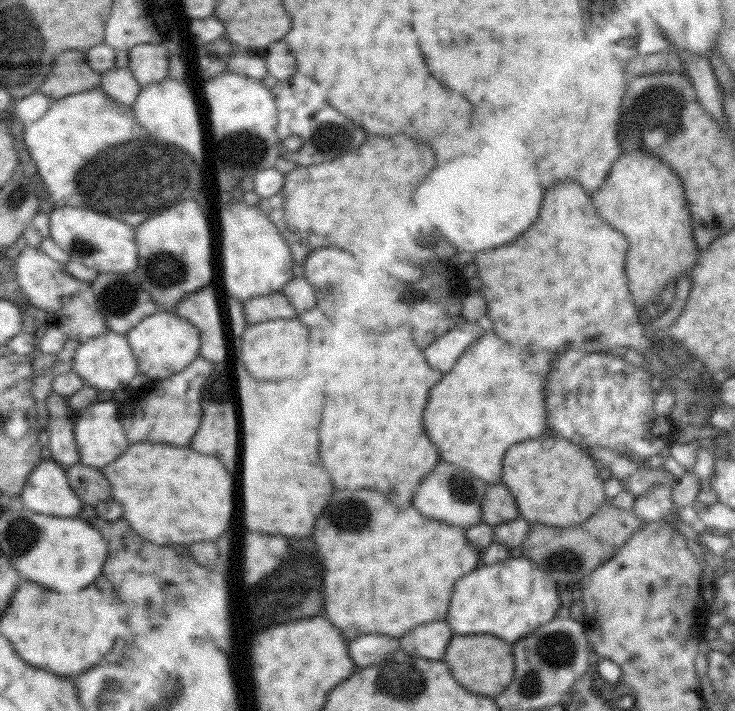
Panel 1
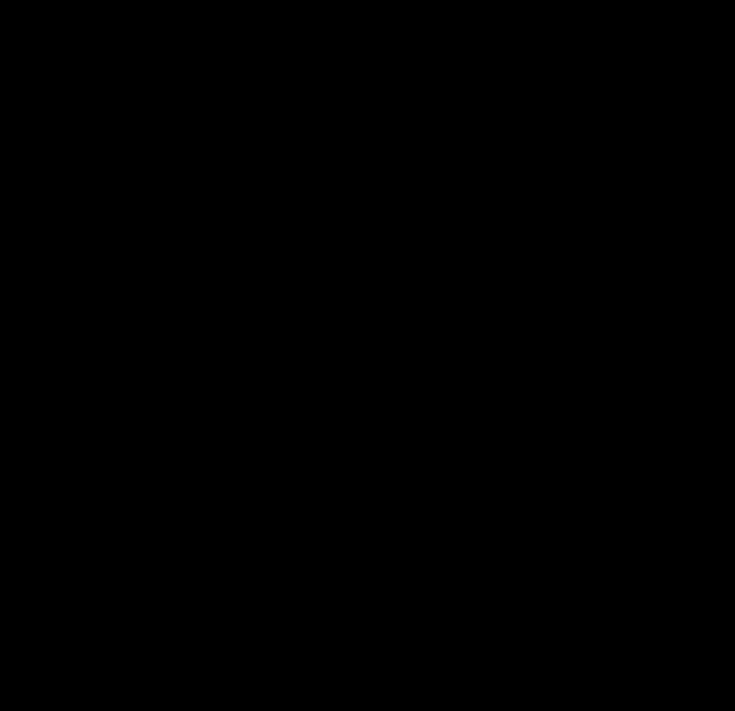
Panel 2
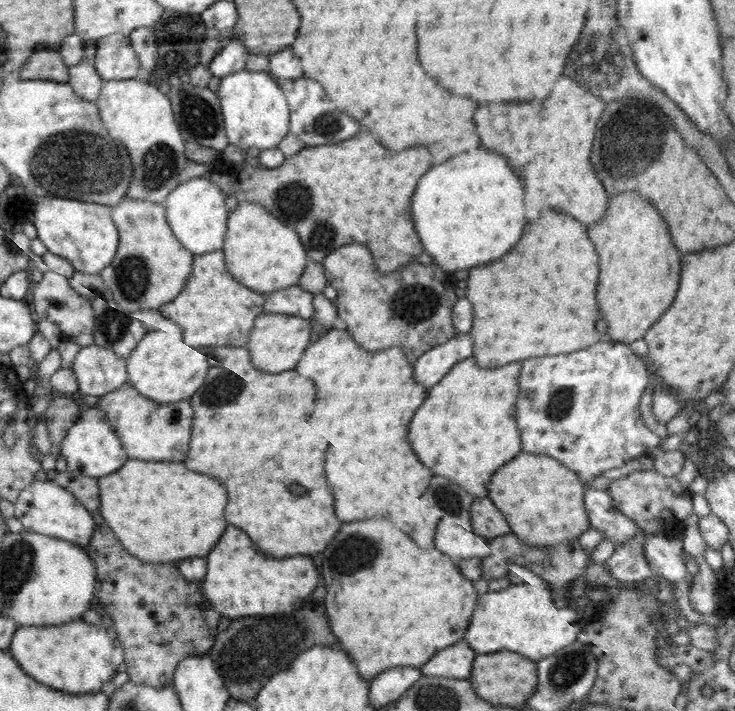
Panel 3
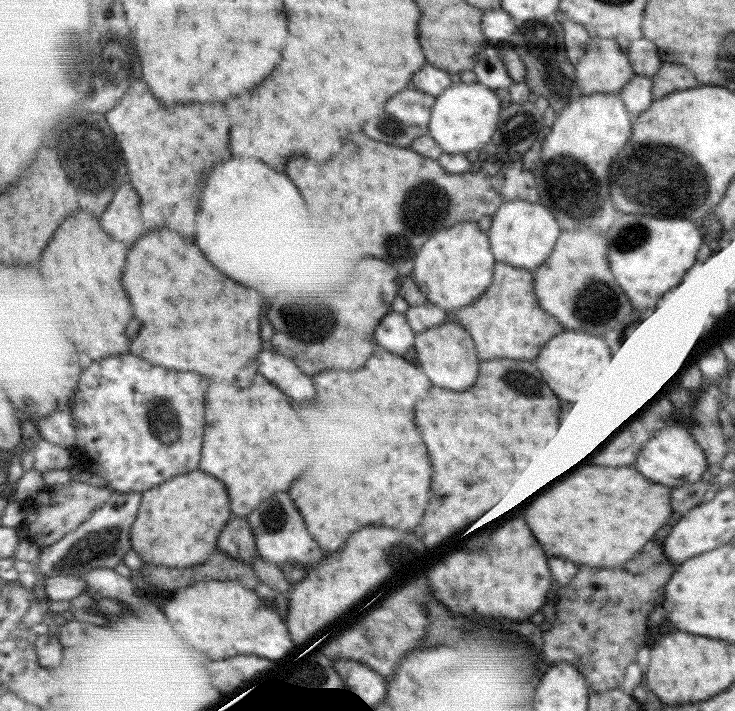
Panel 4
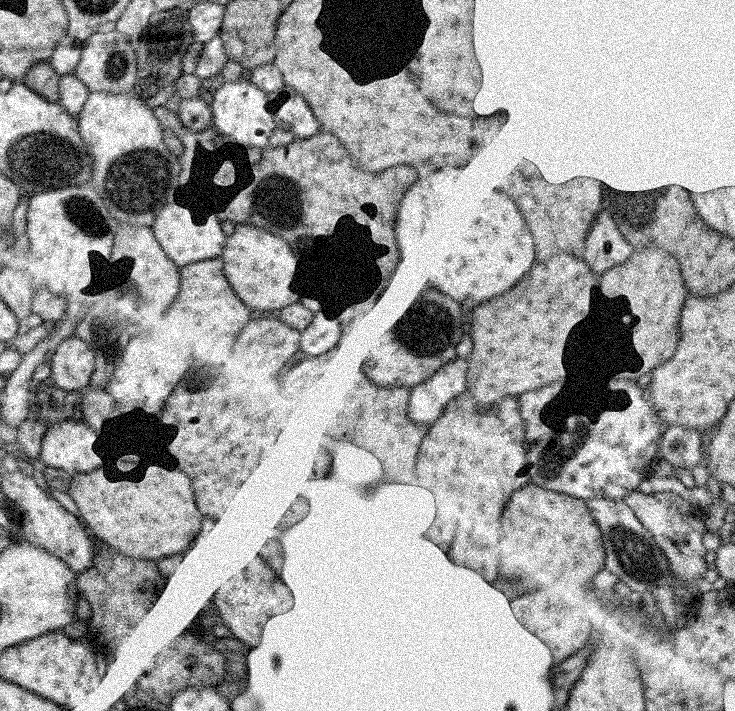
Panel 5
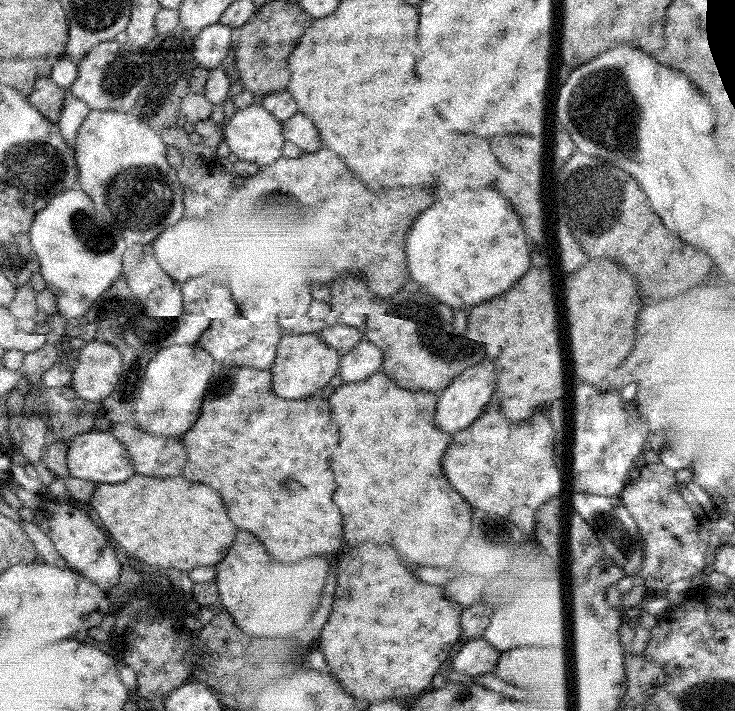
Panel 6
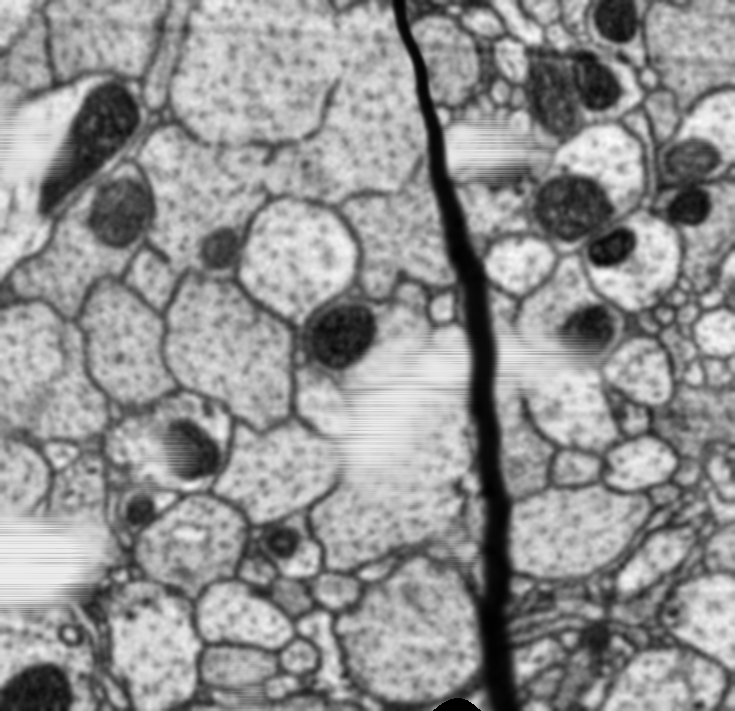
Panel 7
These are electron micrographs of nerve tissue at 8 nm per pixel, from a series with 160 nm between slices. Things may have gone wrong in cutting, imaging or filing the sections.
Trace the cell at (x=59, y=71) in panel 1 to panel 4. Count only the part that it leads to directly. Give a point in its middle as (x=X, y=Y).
(x=673, y=76)

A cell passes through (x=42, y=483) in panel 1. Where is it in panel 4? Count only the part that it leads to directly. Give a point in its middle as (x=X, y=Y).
(x=707, y=527)

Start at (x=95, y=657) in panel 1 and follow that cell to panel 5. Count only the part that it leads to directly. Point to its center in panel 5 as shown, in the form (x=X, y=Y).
(x=61, y=669)

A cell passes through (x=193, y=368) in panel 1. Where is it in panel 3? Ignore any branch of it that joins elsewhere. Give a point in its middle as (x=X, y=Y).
(x=149, y=431)

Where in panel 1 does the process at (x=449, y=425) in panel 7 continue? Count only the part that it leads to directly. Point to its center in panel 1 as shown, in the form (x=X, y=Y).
(x=373, y=431)

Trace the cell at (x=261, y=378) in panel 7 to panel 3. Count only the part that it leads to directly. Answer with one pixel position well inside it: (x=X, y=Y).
(x=540, y=301)

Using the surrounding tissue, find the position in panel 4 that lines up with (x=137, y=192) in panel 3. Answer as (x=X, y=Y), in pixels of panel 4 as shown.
(x=587, y=206)

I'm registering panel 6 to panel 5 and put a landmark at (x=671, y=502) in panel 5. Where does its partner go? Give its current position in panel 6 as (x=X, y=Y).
(x=663, y=496)

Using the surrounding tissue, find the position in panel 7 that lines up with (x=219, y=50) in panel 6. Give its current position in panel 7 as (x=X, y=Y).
(x=494, y=53)

